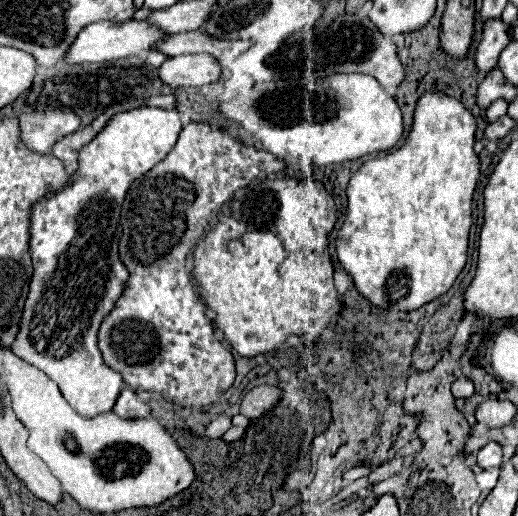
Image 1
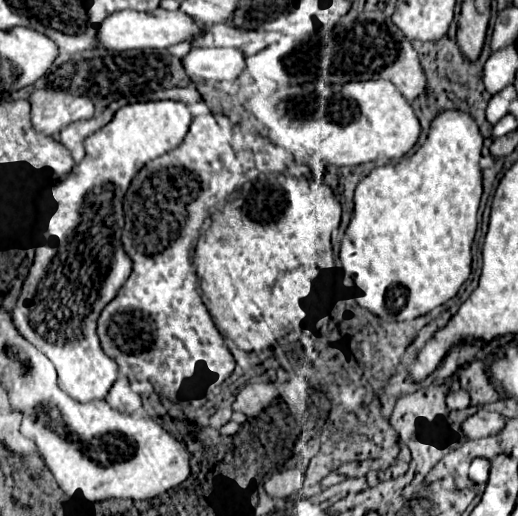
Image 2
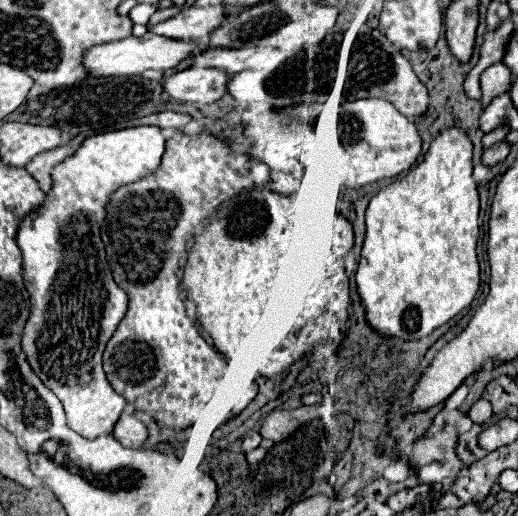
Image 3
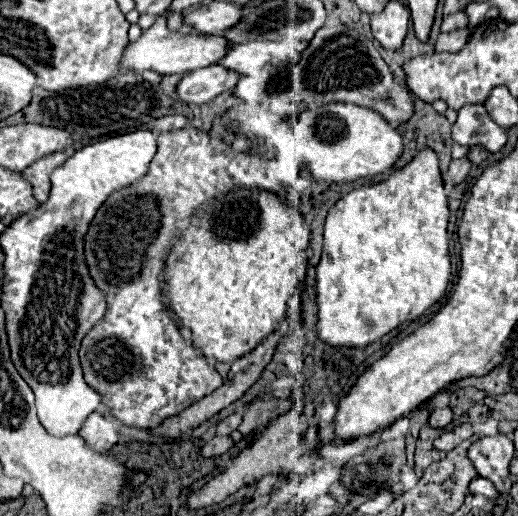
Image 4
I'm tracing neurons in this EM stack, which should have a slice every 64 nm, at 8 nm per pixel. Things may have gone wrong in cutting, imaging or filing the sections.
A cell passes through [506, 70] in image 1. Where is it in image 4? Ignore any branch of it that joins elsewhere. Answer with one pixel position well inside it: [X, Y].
[503, 109]

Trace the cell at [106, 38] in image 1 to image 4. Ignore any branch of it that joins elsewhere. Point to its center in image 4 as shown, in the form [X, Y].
[167, 53]

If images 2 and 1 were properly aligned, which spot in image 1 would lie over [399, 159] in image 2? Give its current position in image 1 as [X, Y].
[388, 153]

